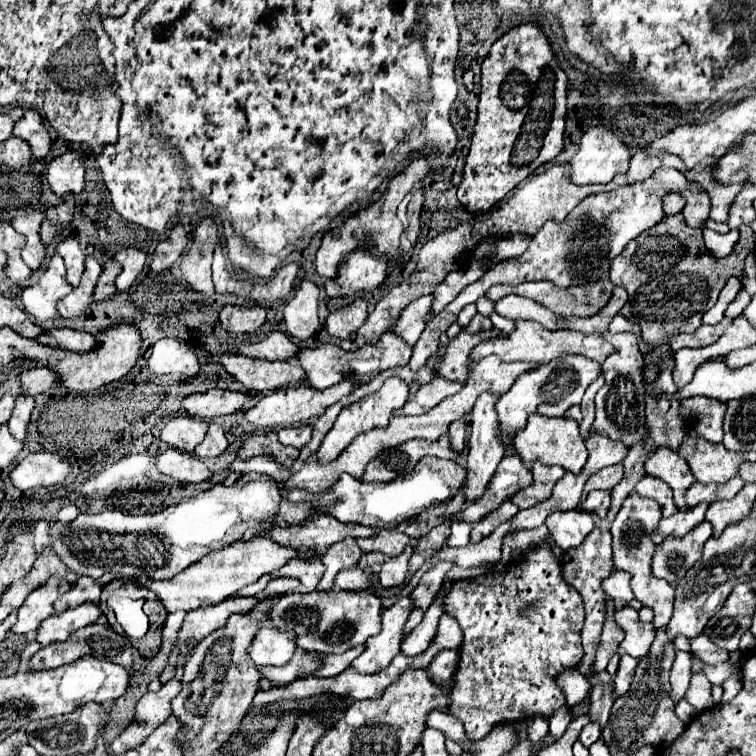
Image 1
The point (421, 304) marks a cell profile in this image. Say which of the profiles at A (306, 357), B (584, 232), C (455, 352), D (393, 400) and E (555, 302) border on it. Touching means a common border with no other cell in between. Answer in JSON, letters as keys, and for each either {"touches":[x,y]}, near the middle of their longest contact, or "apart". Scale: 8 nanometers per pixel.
{"A":{"touches":[402,336]},"B":{"touches":[423,330]},"C":"apart","D":"apart","E":"apart"}

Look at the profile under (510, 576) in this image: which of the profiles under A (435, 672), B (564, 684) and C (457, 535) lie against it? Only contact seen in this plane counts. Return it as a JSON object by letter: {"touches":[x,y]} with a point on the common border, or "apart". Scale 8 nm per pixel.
{"A":{"touches":[455,672]},"B":{"touches":[557,684]},"C":"apart"}

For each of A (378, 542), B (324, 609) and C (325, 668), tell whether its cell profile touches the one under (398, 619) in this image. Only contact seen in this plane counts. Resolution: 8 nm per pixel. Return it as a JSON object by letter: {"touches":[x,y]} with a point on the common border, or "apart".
{"A":"apart","B":{"touches":[380,629]},"C":{"touches":[359,654]}}

